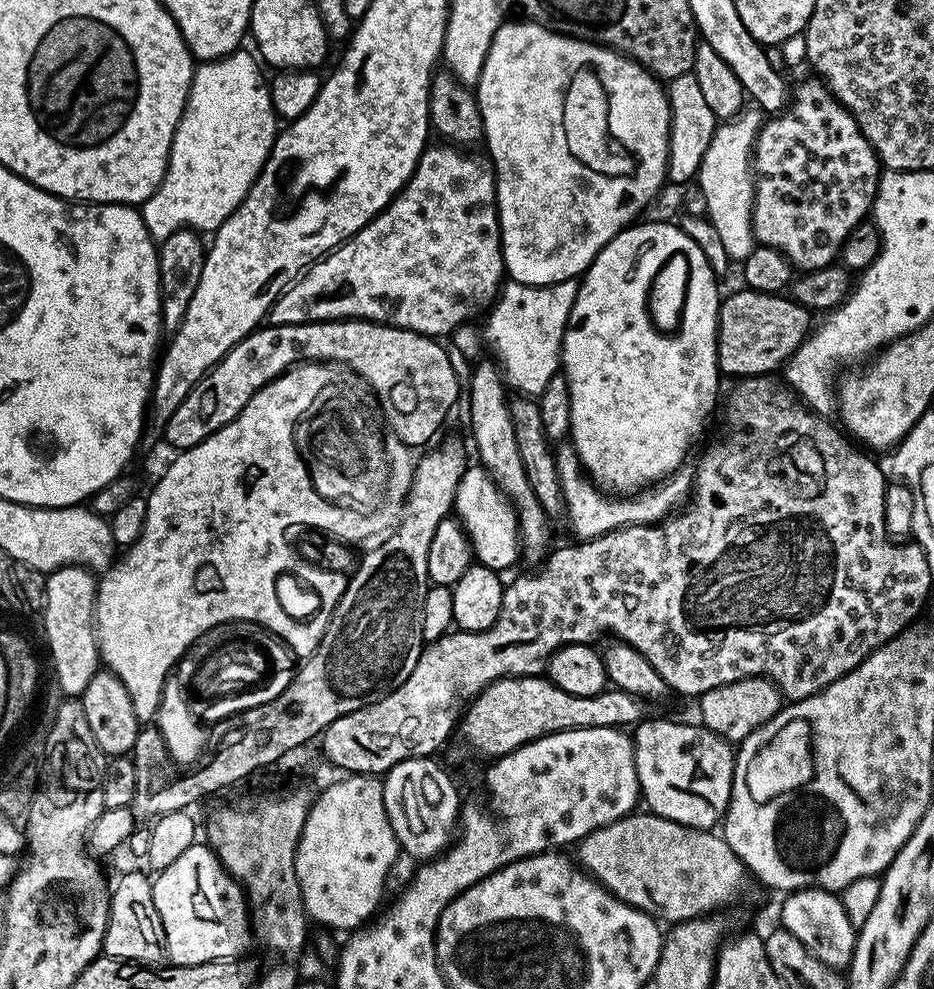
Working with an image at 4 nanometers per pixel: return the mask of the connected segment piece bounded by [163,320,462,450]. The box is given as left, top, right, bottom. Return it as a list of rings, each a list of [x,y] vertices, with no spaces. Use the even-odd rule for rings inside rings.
[[[319,320],[313,324],[287,324],[278,326],[268,324],[251,332],[242,342],[238,342],[222,357],[212,371],[208,372],[186,394],[182,406],[174,410],[174,418],[164,427],[163,439],[173,444],[173,449],[183,450],[198,446],[210,434],[222,430],[250,402],[250,398],[258,390],[262,390],[272,380],[277,380],[283,372],[293,365],[305,362],[325,361],[339,364],[344,368],[352,368],[362,376],[376,393],[377,399],[386,417],[387,427],[408,445],[412,450],[419,444],[427,445],[432,435],[440,428],[440,423],[448,416],[448,411],[456,404],[456,399],[462,396],[462,380],[456,377],[448,356],[439,348],[435,339],[427,336],[417,336],[405,328],[391,328],[389,324],[375,324],[373,320]]]

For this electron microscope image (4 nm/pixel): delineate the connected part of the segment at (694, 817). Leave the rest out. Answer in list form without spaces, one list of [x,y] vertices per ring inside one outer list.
[[[645,718],[631,733],[638,782],[647,811],[691,828],[712,830],[723,821],[728,811],[734,748],[699,723],[679,724],[676,720]]]

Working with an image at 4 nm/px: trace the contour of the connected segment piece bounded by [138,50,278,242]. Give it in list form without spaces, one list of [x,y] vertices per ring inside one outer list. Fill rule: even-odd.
[[[244,51],[195,65],[188,101],[170,146],[166,174],[158,190],[138,208],[146,230],[157,242],[183,228],[215,233],[246,198],[276,141],[278,117],[270,102],[266,76],[264,80],[257,57]]]

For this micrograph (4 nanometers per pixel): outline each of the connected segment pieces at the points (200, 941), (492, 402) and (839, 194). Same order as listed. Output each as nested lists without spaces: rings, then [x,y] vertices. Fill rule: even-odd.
[[[207,843],[192,844],[190,850],[184,851],[179,858],[174,858],[170,866],[159,869],[157,876],[160,877],[152,880],[152,897],[162,918],[164,950],[171,963],[178,966],[198,966],[215,960],[231,960],[243,953],[240,951],[250,941],[250,909],[246,893],[240,883],[224,869]]]
[[[495,363],[480,364],[472,372],[472,381],[466,384],[466,400],[468,396],[468,416],[472,419],[472,440],[476,443],[476,452],[480,455],[479,463],[492,475],[492,480],[504,491],[516,510],[516,520],[520,524],[520,547],[523,559],[540,562],[549,551],[548,515],[542,510],[534,490],[530,486],[530,478],[526,478],[526,470],[522,466],[522,458],[518,455],[518,442],[514,438],[514,422],[508,409],[509,393],[504,393],[506,380],[501,369]]]
[[[819,78],[795,85],[790,103],[763,121],[752,149],[754,173],[752,233],[755,243],[778,250],[801,273],[835,265],[843,244],[859,224],[871,213],[876,187],[880,185],[882,165],[876,151],[862,134],[858,122],[848,109],[832,95]]]

